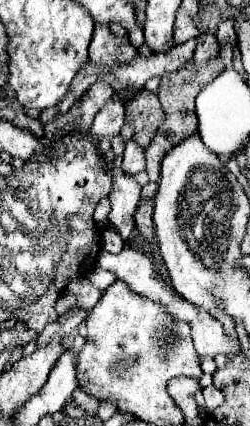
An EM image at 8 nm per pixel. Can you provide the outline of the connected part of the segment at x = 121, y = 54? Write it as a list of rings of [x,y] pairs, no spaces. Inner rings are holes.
[[[97,24],[93,40],[89,44],[89,60],[101,66],[117,66],[137,56],[137,50],[127,38],[117,38],[109,30],[109,24]]]

